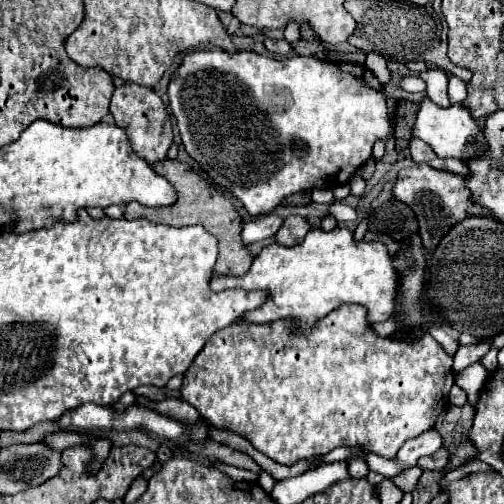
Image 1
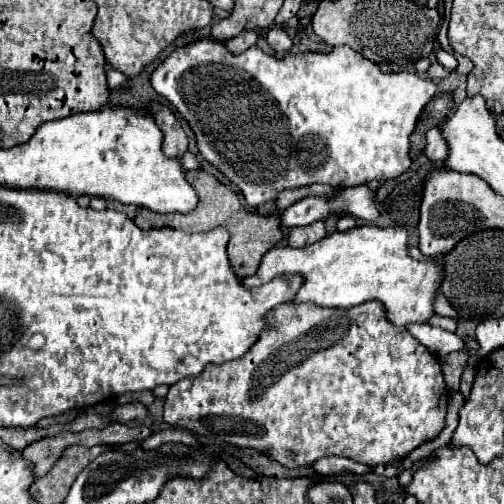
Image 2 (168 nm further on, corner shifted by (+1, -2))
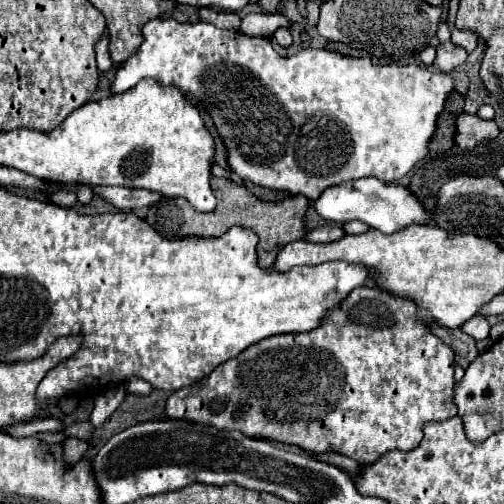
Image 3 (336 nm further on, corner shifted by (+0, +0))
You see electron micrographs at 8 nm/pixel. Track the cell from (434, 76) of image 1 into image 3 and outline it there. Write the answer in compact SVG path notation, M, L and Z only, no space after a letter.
M447 41L445 45L439 45L439 47L437 47L437 57L435 57L435 61L433 61L433 67L435 67L437 71L451 73L451 71L457 69L459 65L463 65L465 59L467 59L467 53L465 53L461 47L457 47L457 45L453 45L451 41Z

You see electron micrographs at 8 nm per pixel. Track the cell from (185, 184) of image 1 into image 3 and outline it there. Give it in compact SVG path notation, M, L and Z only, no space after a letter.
M227 179L227 199L221 199L217 203L217 209L211 213L199 213L193 207L189 207L187 201L159 201L149 207L145 221L159 231L159 235L167 239L179 239L185 235L203 235L203 237L219 237L223 235L229 227L241 225L245 229L253 229L259 237L257 245L258 264L263 269L269 269L275 261L277 251L297 239L303 239L305 229L303 229L303 215L309 207L307 197L295 195L287 197L279 203L263 203L261 199L253 197L245 187L235 185L233 181Z

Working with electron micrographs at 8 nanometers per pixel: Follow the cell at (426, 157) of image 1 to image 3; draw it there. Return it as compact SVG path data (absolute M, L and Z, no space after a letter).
M459 115L455 121L455 145L459 149L473 149L483 139L495 139L497 135L495 121L483 121L477 115Z

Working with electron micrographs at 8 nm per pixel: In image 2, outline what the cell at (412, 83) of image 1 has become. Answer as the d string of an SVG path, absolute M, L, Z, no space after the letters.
M208 39L176 47L152 71L150 85L190 123L202 157L238 185L252 207L274 201L284 189L312 183L346 189L400 177L412 163L410 135L422 109L436 95L434 81L422 79L416 73L382 73L376 63L350 45L336 45L328 55L308 51L276 57L264 53L260 47L234 55L224 43Z

